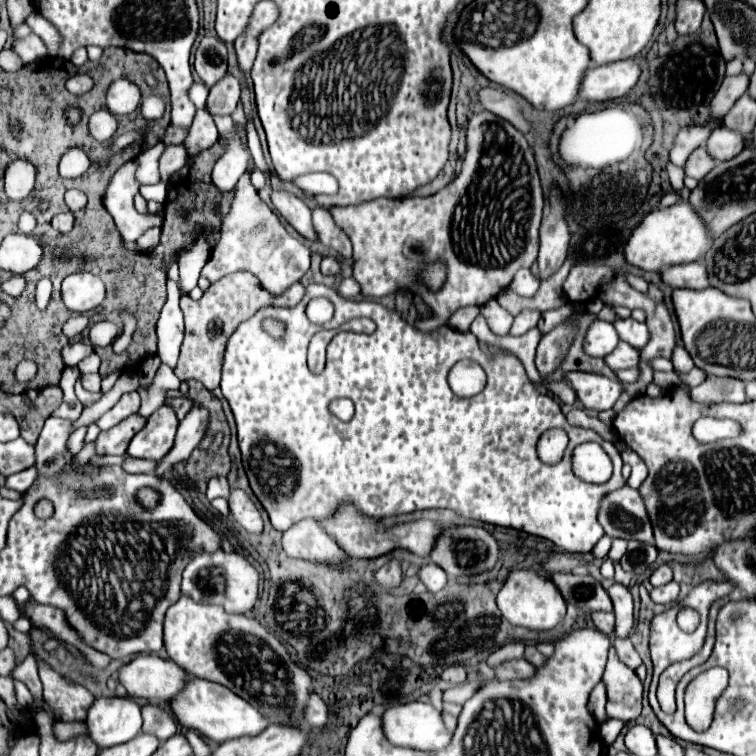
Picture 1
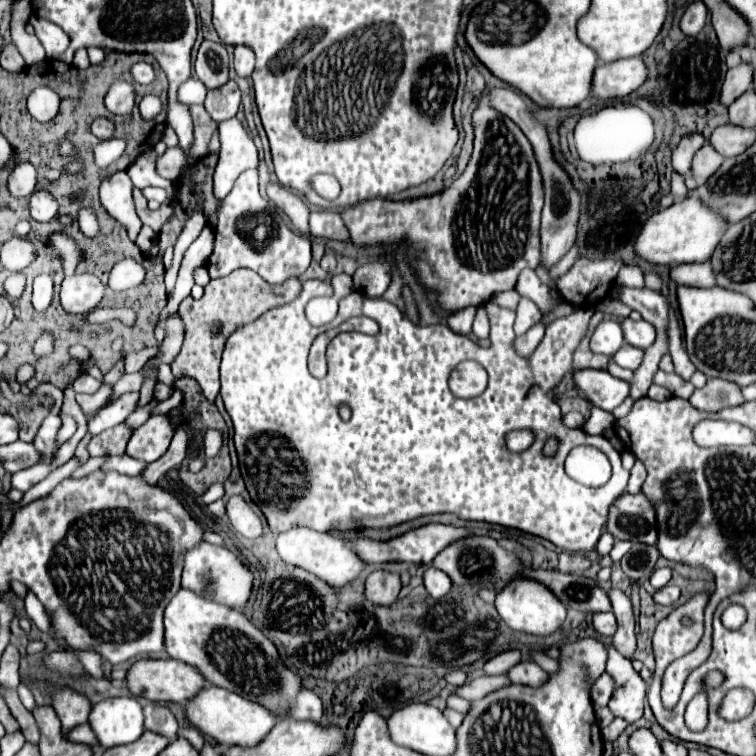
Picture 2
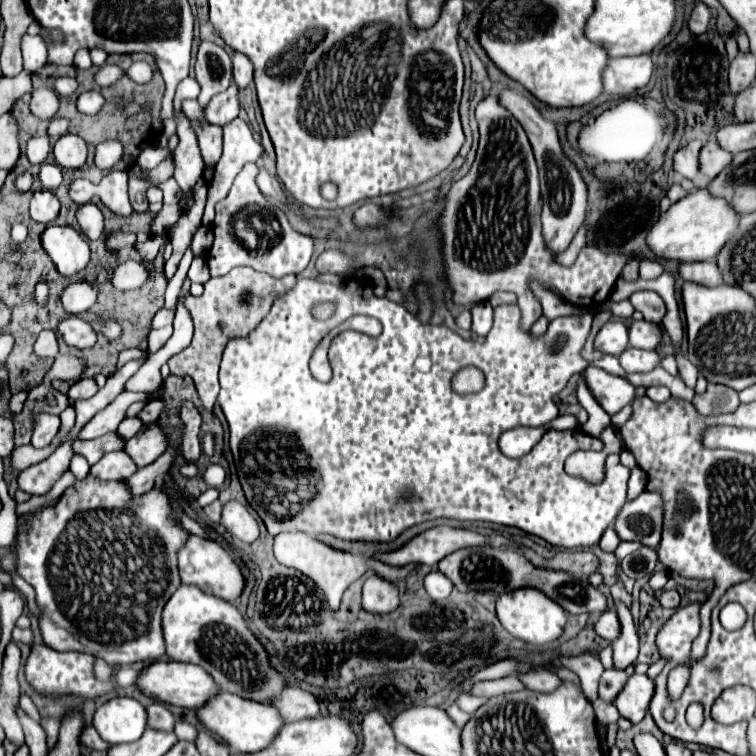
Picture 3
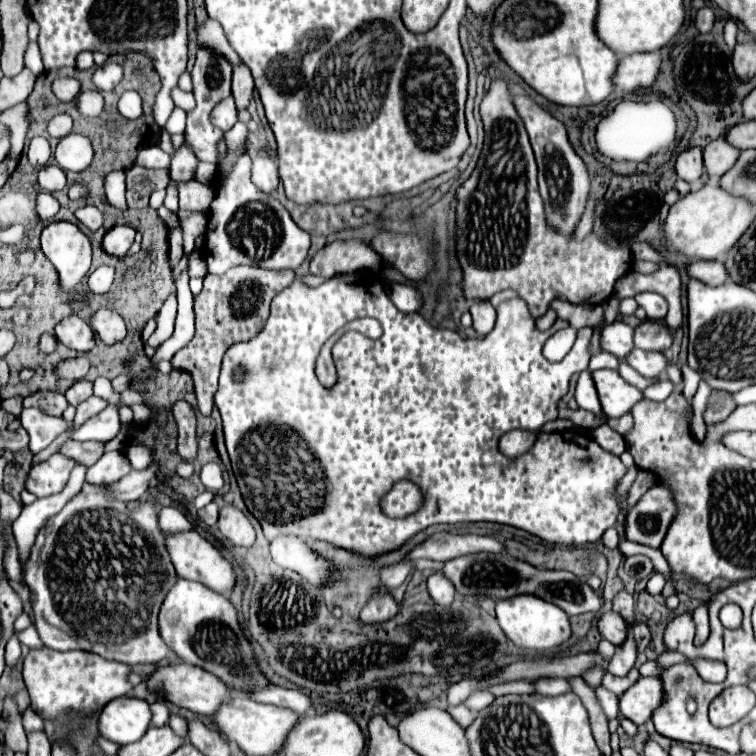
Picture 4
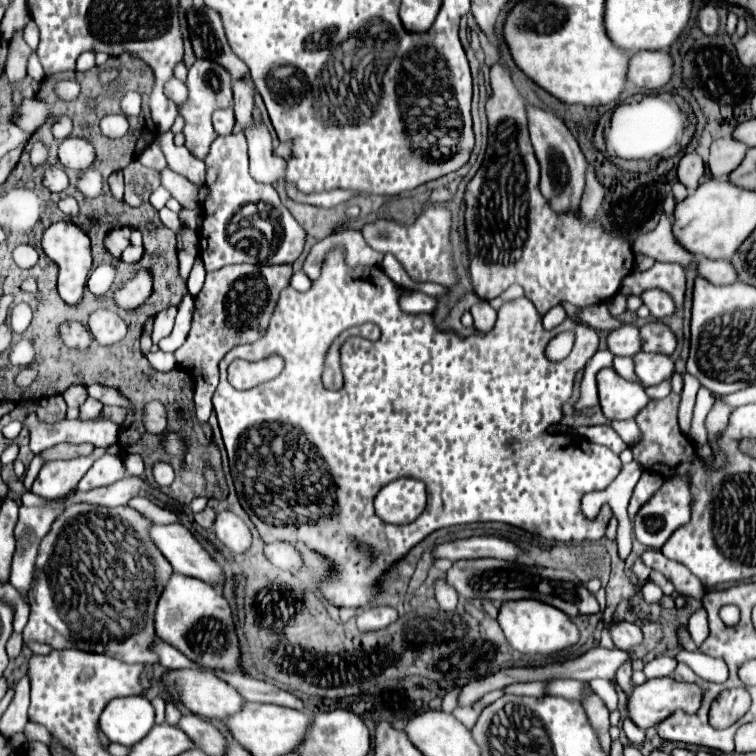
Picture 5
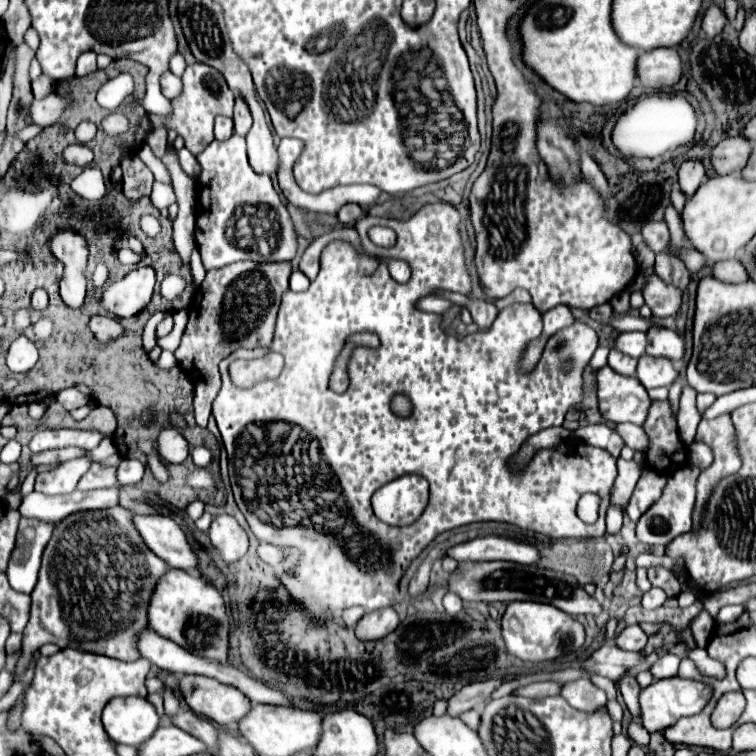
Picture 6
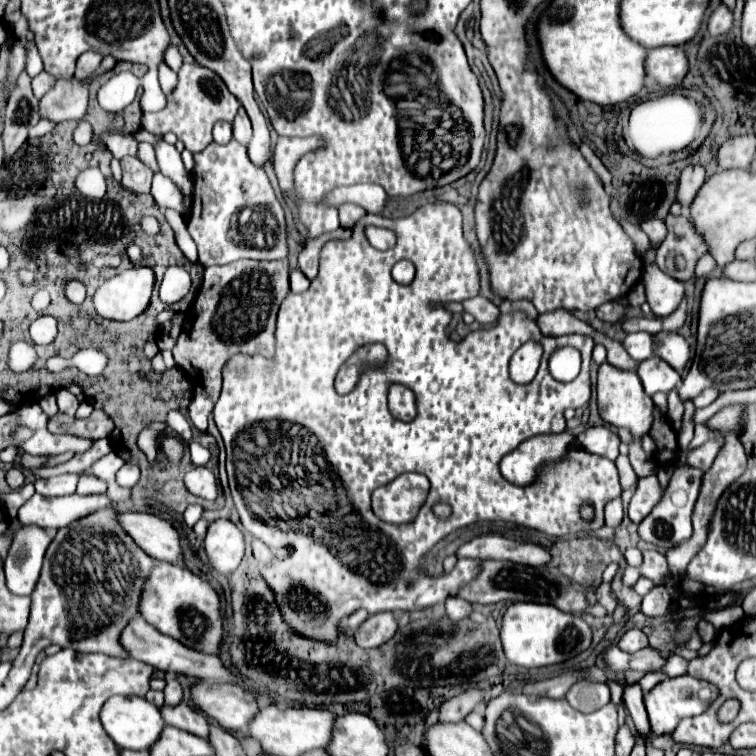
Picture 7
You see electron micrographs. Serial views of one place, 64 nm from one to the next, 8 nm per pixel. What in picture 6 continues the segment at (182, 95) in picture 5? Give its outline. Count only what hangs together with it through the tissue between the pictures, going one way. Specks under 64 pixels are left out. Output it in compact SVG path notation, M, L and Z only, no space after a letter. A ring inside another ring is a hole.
M165 72L160 78L161 91L166 98L172 100L182 92L182 80L172 72Z

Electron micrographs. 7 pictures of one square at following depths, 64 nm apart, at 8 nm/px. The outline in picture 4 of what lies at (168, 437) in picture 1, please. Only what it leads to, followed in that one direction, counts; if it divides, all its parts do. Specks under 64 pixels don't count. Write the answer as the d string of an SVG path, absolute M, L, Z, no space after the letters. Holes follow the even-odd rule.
M130 444L130 446L126 448L126 456L130 458L134 470L144 470L144 468L150 466L152 460L154 460L152 448L146 446L146 444Z

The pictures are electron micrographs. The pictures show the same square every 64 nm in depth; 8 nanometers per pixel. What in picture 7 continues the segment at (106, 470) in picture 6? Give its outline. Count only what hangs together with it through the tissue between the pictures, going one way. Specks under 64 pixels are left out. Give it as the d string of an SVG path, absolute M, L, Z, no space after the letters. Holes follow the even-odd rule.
M82 474L78 482L78 494L104 494L108 484L102 478L96 478L92 474Z

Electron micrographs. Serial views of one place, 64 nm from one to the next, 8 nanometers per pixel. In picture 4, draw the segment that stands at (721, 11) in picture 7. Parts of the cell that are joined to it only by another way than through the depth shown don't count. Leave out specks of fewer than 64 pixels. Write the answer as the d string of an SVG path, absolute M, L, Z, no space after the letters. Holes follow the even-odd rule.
M708 6L700 8L700 10L696 12L696 20L694 20L694 26L698 28L698 32L700 32L700 34L710 32L712 24L714 24L714 12L712 12L712 8L708 8Z

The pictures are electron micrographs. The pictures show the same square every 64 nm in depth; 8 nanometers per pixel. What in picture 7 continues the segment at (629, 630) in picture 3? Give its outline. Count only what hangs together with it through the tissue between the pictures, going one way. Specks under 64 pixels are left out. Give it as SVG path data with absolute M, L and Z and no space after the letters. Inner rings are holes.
M634 682L634 684L628 684L624 688L624 696L622 696L636 728L642 732L642 734L648 734L650 736L650 724L648 724L648 716L644 712L644 700L642 700L642 690L640 690L640 684Z

